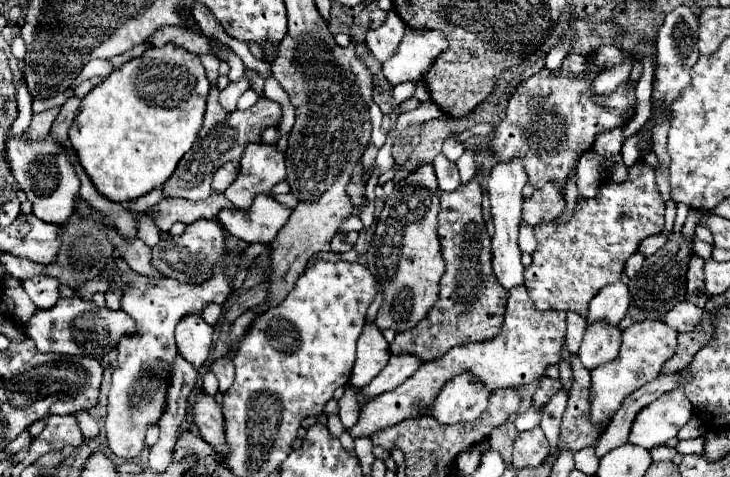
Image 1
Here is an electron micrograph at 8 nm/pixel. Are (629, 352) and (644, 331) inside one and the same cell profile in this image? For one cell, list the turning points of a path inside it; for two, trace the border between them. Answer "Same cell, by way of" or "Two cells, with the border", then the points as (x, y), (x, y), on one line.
Same cell, by way of (632, 355)

